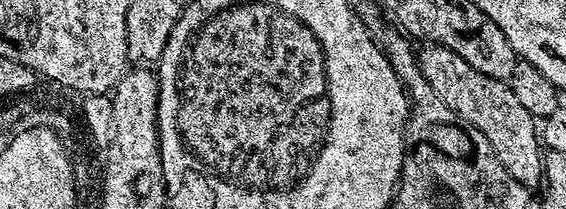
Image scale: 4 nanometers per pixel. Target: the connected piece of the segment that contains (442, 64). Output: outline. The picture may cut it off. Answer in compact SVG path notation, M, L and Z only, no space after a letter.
M429 44L419 52L419 63L423 78L427 78L428 89L437 95L438 101L460 123L474 128L491 146L495 158L522 187L533 190L543 180L543 144L539 139L539 128L534 117L523 110L523 106L511 94L508 83L491 80L479 74L459 54L447 50L442 44Z

